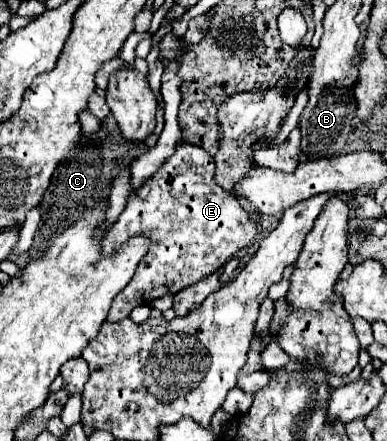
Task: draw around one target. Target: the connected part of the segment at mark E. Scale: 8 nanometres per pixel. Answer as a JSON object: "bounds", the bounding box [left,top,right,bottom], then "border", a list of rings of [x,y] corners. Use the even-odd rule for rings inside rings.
{"bounds":[101,142,257,320],"border":[[[179,142],[175,154],[167,158],[161,170],[155,172],[127,200],[123,214],[107,230],[105,240],[101,242],[101,252],[105,256],[113,256],[115,248],[121,248],[133,236],[145,236],[151,240],[151,244],[149,244],[149,252],[141,258],[133,280],[115,296],[107,320],[115,320],[115,318],[123,320],[139,304],[149,304],[151,300],[163,298],[167,294],[177,294],[185,286],[197,284],[199,280],[217,272],[235,252],[245,248],[255,238],[257,230],[255,230],[255,224],[249,222],[249,214],[243,210],[243,206],[235,198],[229,198],[229,194],[213,182],[213,170],[215,170],[213,158],[205,150],[187,142]]]}

